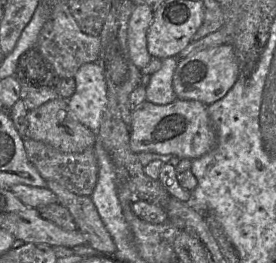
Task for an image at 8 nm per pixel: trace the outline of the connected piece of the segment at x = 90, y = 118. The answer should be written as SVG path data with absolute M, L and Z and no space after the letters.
M98 62L86 63L74 77L75 93L67 100L75 118L97 134L107 106L107 86Z

